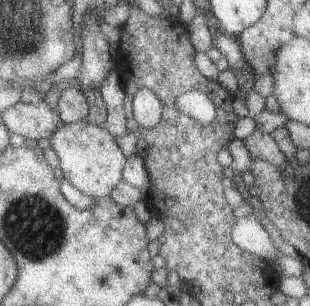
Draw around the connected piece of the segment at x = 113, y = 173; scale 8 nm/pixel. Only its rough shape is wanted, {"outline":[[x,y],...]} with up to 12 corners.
{"outline":[[61,124],[50,136],[63,178],[109,197],[128,162],[104,125]]}

